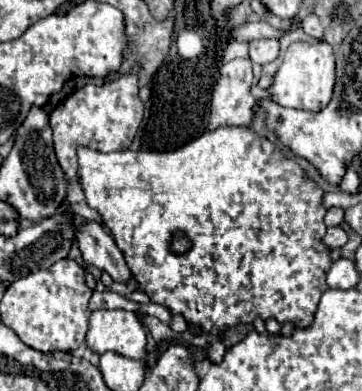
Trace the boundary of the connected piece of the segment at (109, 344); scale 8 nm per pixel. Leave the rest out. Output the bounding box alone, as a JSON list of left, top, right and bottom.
[86,309,146,359]

